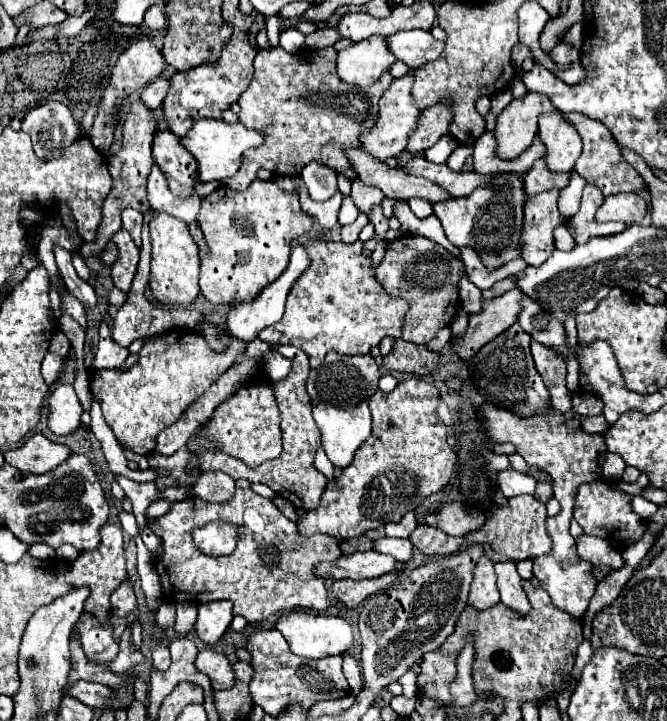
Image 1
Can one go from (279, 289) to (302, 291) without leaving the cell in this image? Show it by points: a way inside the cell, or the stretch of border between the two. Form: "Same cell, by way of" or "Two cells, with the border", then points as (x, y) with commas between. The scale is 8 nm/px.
Two cells, with the border (258, 337), (261, 330), (276, 324), (283, 317), (286, 299), (289, 292), (293, 289), (293, 284), (297, 282), (311, 265), (308, 250), (303, 244)

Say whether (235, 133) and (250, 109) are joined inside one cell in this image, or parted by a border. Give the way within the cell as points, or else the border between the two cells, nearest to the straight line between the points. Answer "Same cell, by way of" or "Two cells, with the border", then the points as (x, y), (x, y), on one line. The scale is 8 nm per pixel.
Two cells, with the border (222, 181), (237, 174), (241, 169), (243, 154), (248, 149), (258, 148), (265, 141), (265, 135), (262, 131), (247, 128), (239, 121)

